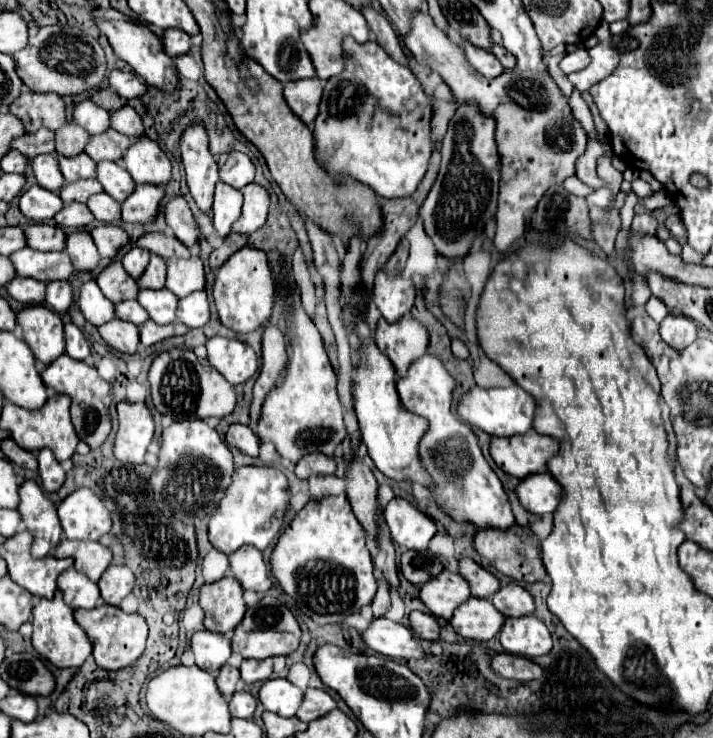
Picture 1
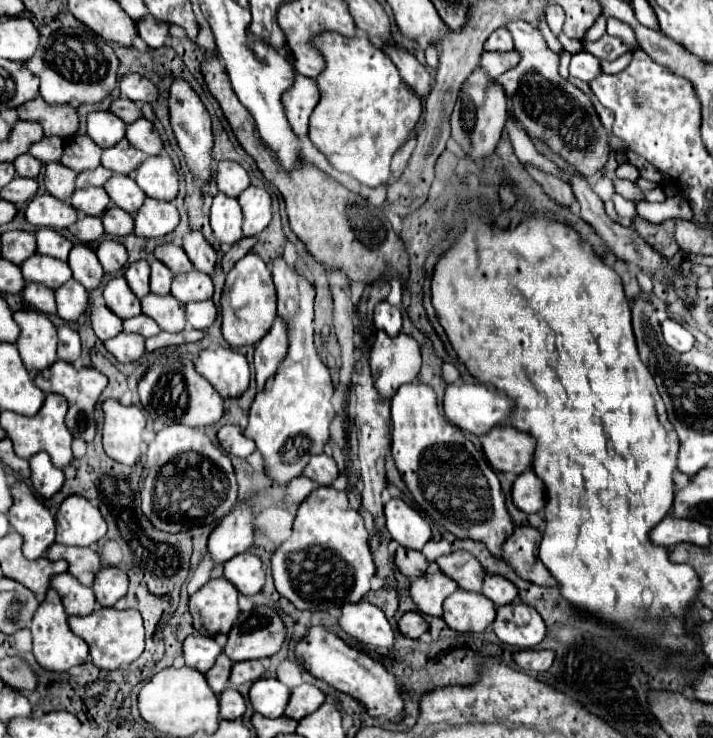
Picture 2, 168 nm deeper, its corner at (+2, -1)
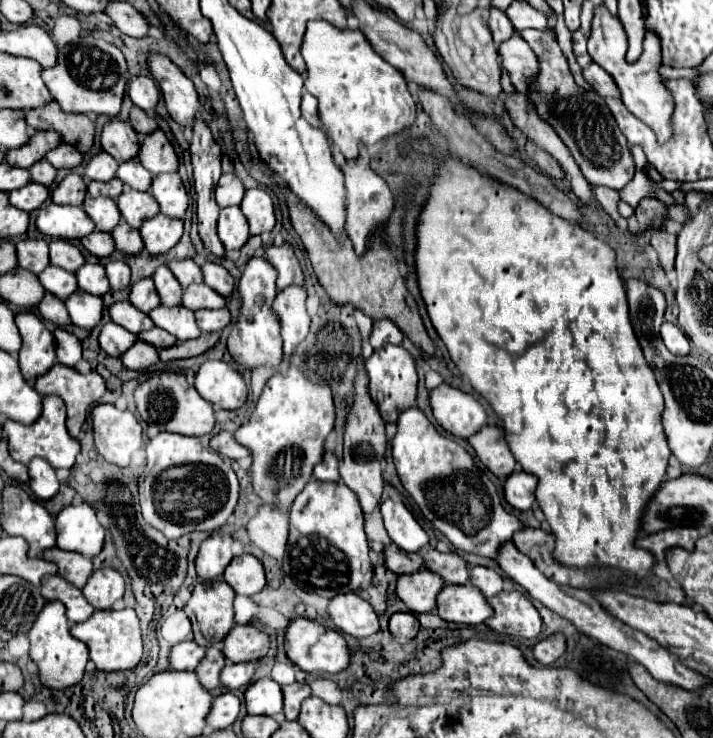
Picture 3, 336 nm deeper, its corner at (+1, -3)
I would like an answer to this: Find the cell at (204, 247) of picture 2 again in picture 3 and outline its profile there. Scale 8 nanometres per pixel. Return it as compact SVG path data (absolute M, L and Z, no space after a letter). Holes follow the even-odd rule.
M204 263L202 265L202 273L204 273L204 283L208 287L212 287L216 293L220 293L222 297L232 297L234 293L234 279L232 275L218 263Z

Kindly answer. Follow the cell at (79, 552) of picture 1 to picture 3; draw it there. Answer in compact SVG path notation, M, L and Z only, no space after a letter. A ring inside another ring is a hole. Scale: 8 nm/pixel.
M58 547L46 549L44 559L58 565L58 575L68 579L68 583L82 589L92 575L92 561L80 553L68 553Z

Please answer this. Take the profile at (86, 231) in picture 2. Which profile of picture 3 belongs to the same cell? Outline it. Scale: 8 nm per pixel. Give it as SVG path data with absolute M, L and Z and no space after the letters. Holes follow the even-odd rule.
M94 231L82 239L82 245L98 259L108 259L114 253L114 241L112 241L110 233Z

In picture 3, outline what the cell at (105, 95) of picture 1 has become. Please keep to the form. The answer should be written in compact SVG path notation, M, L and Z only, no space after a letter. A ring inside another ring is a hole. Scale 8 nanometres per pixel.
M132 107L132 111L130 111L130 125L132 125L140 135L148 135L150 131L156 131L156 129L158 129L156 119L154 119L150 113L146 113L146 111L138 109L138 107Z

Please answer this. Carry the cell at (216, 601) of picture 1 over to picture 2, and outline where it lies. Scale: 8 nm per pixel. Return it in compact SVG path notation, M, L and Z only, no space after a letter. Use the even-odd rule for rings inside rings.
M225 577L207 581L195 595L189 599L189 609L195 613L195 625L207 633L229 633L239 617L237 605L239 591Z

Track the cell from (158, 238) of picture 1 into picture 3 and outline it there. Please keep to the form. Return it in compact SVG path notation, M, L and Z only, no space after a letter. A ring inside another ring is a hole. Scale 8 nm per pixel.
M188 259L188 261L172 261L168 267L170 267L170 271L174 273L174 277L178 279L178 283L182 287L204 281L204 275L200 273L200 267L192 259Z

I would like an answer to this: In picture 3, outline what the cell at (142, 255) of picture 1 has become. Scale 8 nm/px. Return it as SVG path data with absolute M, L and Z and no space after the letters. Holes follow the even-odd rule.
M140 279L138 283L134 283L132 291L130 291L130 303L144 313L150 313L152 309L156 309L156 305L160 305L160 297L156 293L154 281Z

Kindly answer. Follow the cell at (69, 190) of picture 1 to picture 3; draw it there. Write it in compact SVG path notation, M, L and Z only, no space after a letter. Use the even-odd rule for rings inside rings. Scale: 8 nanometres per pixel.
M86 197L82 207L88 213L88 217L96 223L98 231L112 233L112 229L120 223L118 205L108 197Z

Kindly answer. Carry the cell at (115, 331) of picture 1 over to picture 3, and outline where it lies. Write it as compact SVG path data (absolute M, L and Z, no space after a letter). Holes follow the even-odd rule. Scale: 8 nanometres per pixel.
M138 341L134 347L130 347L120 359L122 359L122 363L124 363L128 369L132 369L132 371L148 369L150 365L154 365L154 363L160 361L156 347L144 343L144 341Z

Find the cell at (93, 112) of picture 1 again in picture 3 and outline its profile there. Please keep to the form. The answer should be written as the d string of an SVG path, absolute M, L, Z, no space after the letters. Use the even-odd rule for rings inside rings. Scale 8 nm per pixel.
M110 121L102 131L102 149L118 161L130 161L140 151L140 137L128 123Z

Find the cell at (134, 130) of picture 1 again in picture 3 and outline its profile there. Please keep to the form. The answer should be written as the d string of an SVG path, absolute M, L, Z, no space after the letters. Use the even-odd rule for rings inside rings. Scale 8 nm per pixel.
M158 129L146 137L140 139L140 163L152 173L174 173L178 171L178 155L172 147L172 143L166 139L166 135Z

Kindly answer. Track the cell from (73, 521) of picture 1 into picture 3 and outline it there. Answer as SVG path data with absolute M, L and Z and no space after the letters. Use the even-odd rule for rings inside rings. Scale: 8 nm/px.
M88 503L64 507L56 515L58 547L84 557L96 557L104 545L104 527Z

